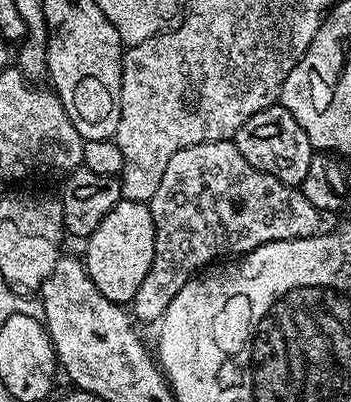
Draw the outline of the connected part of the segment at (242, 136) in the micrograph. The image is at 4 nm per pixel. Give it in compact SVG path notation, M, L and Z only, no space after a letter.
M272 106L253 114L253 118L249 118L249 122L237 130L233 142L249 166L265 174L273 174L273 178L281 182L299 186L302 185L305 174L309 174L309 162L313 155L309 134L297 126L297 118L293 118L293 114L289 114L289 110L282 106Z

